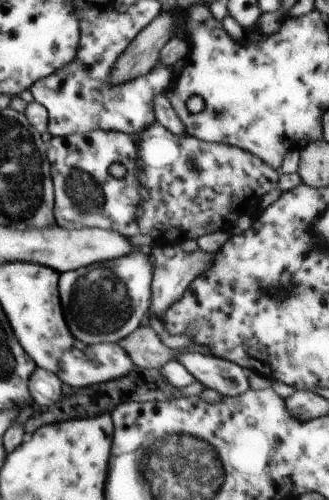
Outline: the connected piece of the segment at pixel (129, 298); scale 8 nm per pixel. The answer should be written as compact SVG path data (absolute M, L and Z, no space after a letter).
M136 247L119 260L63 272L62 306L74 336L86 345L106 345L117 344L137 331L141 318L149 314L152 307L153 263L149 250Z

